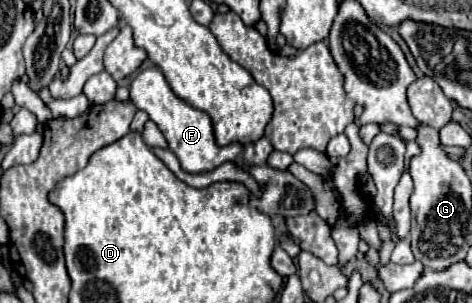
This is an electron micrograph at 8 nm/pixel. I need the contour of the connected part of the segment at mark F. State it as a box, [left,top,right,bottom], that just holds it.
[130,67,242,173]

